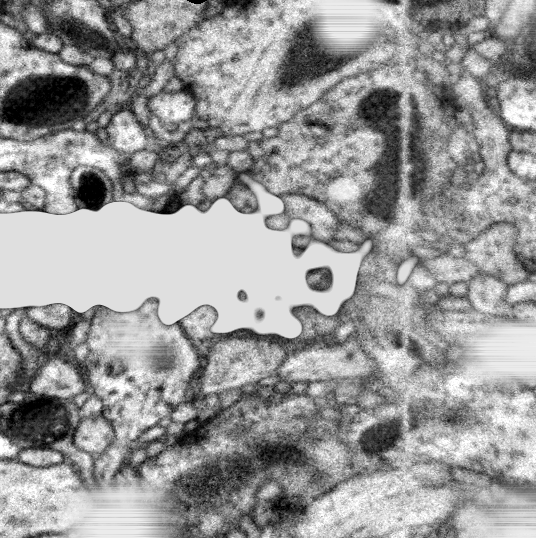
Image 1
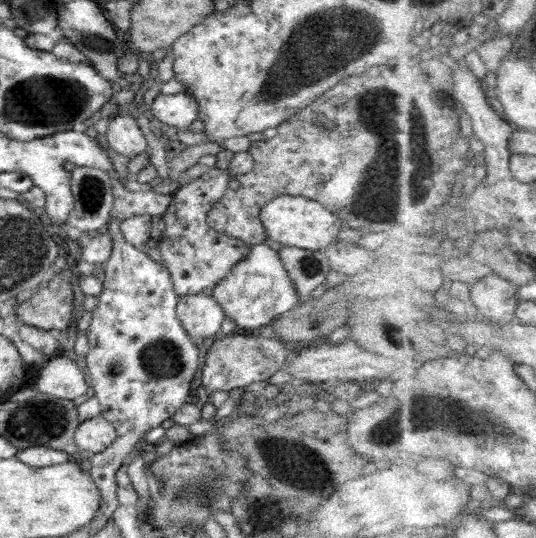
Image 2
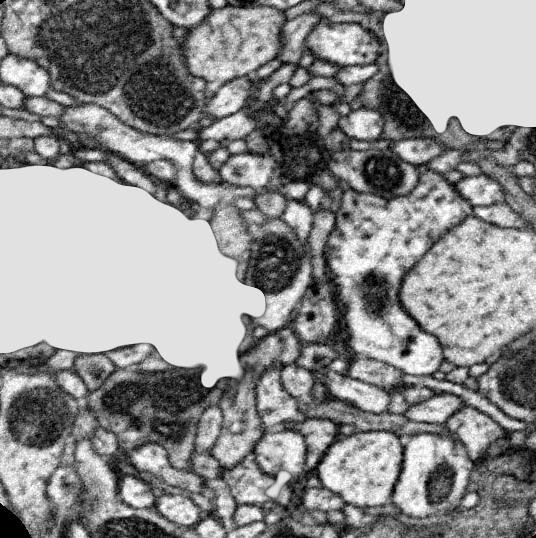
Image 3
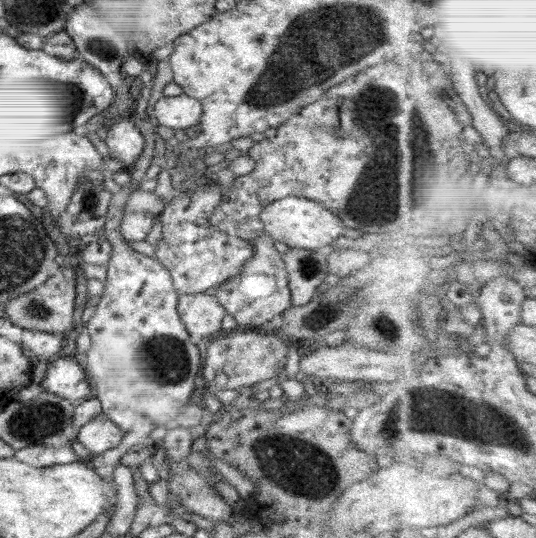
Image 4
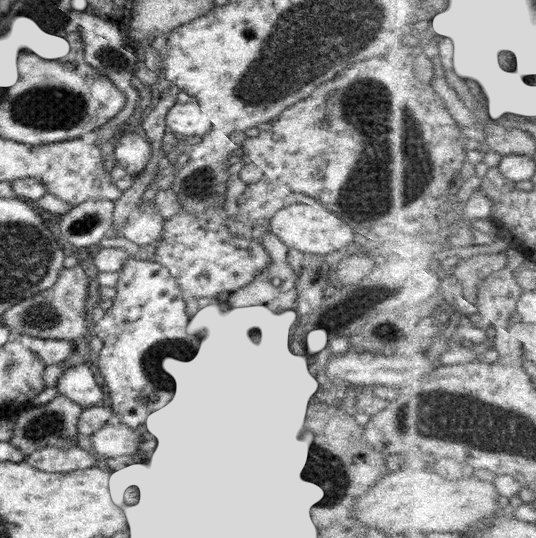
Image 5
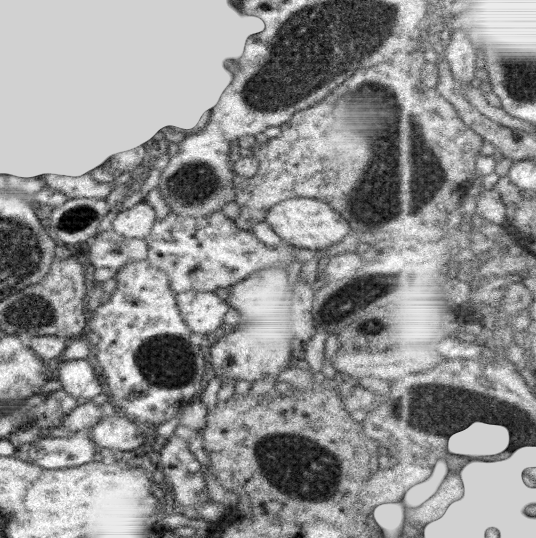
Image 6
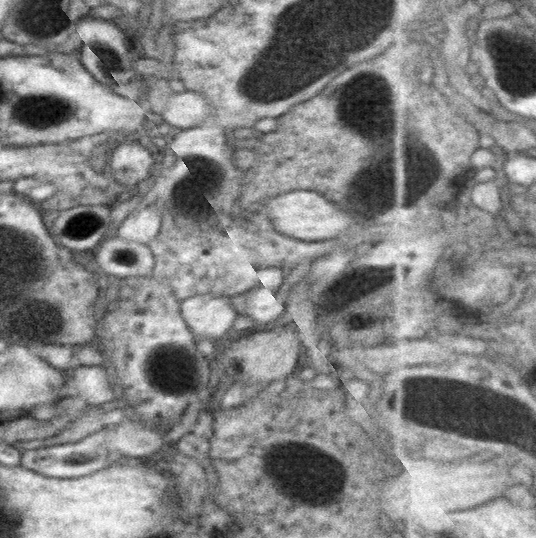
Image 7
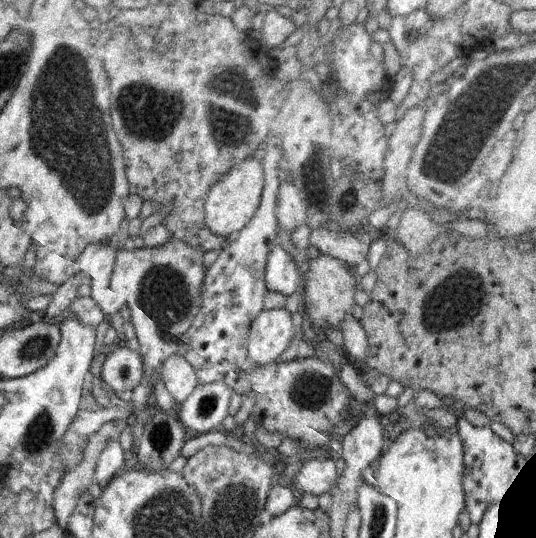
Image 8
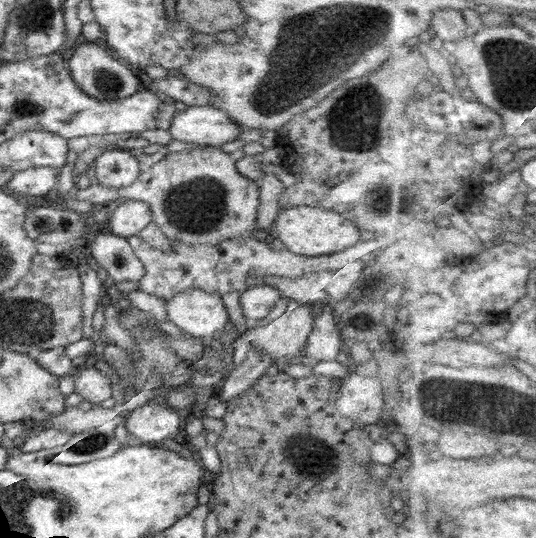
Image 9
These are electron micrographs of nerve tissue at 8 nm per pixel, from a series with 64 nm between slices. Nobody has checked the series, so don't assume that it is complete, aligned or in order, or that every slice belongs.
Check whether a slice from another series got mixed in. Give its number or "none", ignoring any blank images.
3

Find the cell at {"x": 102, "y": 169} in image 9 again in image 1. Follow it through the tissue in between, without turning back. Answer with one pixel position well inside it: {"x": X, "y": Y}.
{"x": 125, "y": 134}

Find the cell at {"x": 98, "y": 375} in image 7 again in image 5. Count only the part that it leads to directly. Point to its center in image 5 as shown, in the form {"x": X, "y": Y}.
{"x": 78, "y": 383}

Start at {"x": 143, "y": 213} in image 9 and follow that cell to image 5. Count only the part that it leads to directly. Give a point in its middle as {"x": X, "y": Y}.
{"x": 144, "y": 228}

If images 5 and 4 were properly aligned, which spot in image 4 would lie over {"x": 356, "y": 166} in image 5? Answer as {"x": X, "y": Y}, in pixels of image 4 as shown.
{"x": 364, "y": 171}

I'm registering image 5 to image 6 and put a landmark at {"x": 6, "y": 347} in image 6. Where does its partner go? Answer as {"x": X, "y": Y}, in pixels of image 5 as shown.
{"x": 14, "y": 352}

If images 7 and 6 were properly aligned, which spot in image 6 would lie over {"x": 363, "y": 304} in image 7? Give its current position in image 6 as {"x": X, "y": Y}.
{"x": 369, "y": 311}

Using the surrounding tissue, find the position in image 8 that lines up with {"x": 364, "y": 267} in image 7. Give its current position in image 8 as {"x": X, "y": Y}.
{"x": 300, "y": 169}

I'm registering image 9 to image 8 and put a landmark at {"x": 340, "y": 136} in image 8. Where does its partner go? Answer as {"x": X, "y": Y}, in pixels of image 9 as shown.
{"x": 424, "y": 291}

